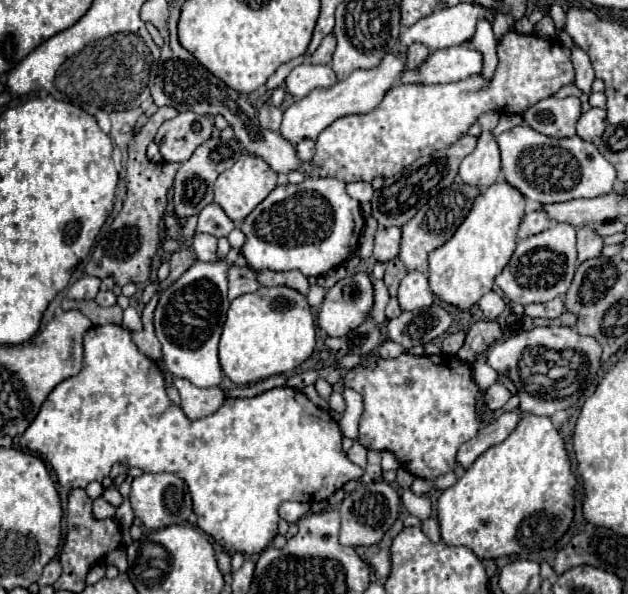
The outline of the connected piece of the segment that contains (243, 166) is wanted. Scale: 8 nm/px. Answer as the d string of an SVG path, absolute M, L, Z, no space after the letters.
M243 153L231 169L223 171L217 177L217 181L215 181L215 203L227 213L227 217L231 221L243 221L275 187L277 187L277 173L261 157Z

